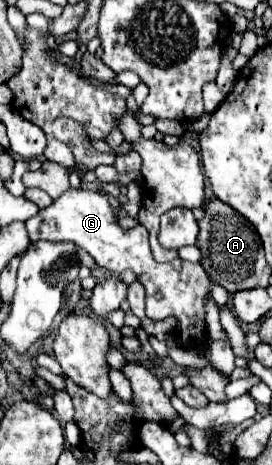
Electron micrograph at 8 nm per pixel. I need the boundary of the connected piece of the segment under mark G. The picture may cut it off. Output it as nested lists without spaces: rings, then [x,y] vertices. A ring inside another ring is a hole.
[[[67,190],[61,198],[53,200],[51,206],[39,210],[33,218],[25,222],[31,242],[49,240],[49,242],[73,242],[83,248],[99,266],[111,272],[131,270],[145,288],[145,312],[151,320],[175,318],[175,340],[181,342],[181,348],[201,348],[207,340],[205,326],[205,298],[211,292],[211,282],[197,262],[185,262],[175,258],[173,262],[159,264],[155,262],[149,248],[149,232],[137,224],[135,228],[123,230],[115,218],[111,204],[107,204],[105,194],[95,190]]]

